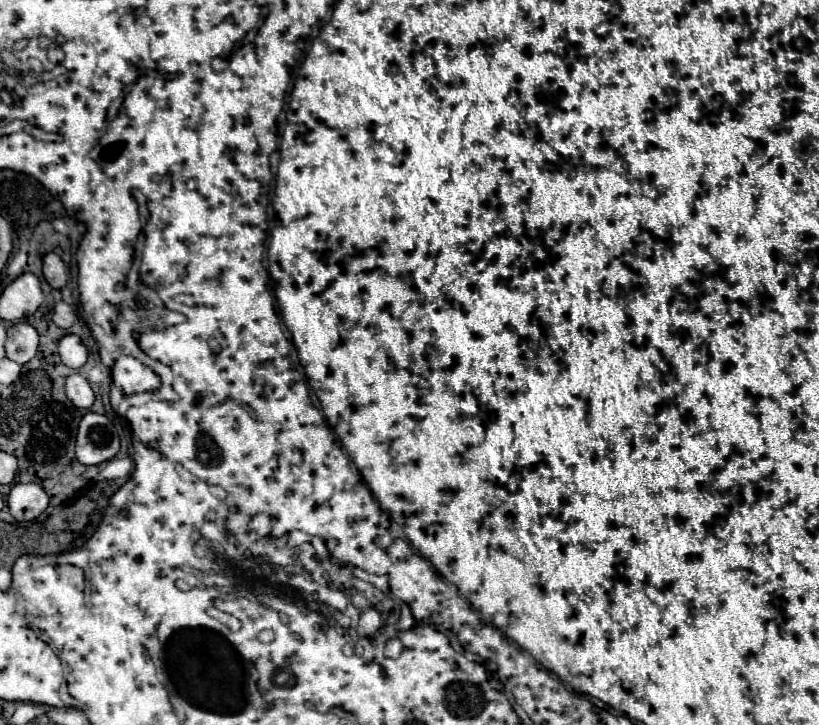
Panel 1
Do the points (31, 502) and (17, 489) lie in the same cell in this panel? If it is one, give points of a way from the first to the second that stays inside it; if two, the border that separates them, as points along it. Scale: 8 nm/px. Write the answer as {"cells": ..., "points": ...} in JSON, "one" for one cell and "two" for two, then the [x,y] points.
{"cells":"one","points":[[24,496]]}

